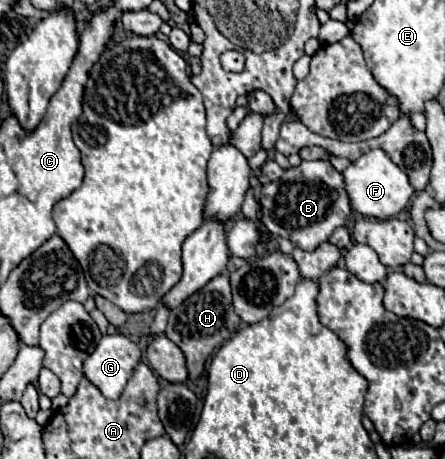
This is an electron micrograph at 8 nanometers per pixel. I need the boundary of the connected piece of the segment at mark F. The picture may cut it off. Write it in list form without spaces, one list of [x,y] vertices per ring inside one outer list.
[[[371,149],[369,153],[361,155],[343,171],[343,175],[345,175],[345,189],[349,191],[351,197],[351,207],[367,217],[377,219],[395,217],[399,211],[407,207],[409,199],[415,193],[415,187],[409,183],[407,173],[399,165],[395,165],[383,149]]]

